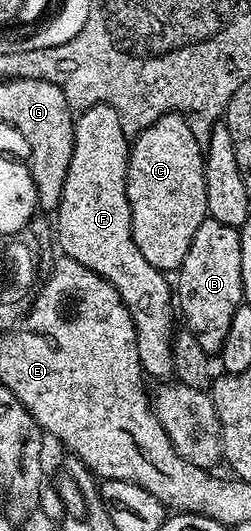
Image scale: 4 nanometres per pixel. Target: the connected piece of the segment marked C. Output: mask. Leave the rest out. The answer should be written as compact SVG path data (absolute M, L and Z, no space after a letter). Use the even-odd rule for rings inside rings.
M178 111L163 112L161 117L137 137L133 138L130 147L130 162L126 168L126 190L128 203L132 211L132 239L136 239L136 247L140 247L140 255L152 263L152 267L163 271L176 271L184 263L184 255L188 255L188 247L192 247L192 239L200 223L208 220L206 211L206 180L204 171L204 145L194 134L194 129L185 121L187 119Z

